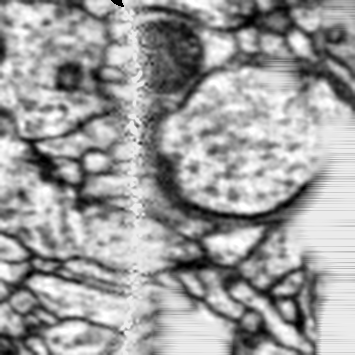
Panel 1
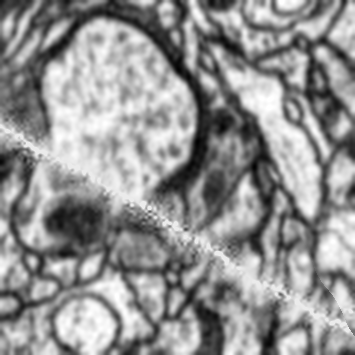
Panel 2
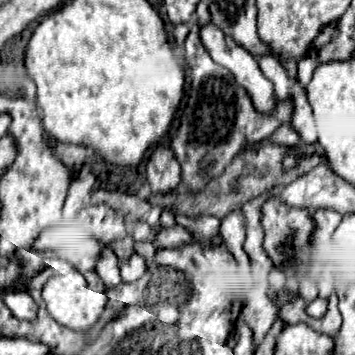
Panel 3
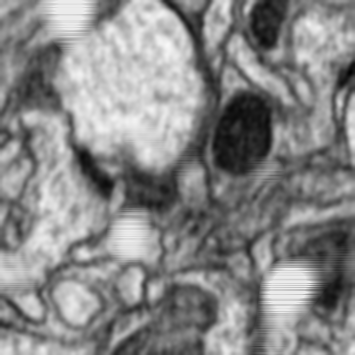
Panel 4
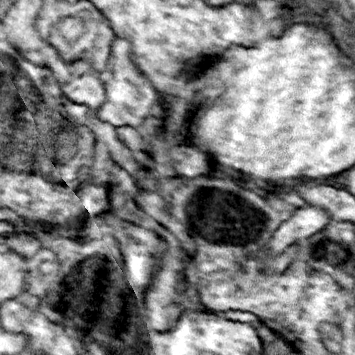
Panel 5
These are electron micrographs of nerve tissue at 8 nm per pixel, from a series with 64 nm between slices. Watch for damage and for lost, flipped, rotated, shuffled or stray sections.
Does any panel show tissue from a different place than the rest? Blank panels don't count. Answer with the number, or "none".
none

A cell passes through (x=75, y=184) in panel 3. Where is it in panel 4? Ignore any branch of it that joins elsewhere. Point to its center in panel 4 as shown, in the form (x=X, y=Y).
(x=118, y=191)

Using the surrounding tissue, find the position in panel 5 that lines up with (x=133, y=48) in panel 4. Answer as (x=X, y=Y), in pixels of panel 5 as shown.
(x=320, y=118)

